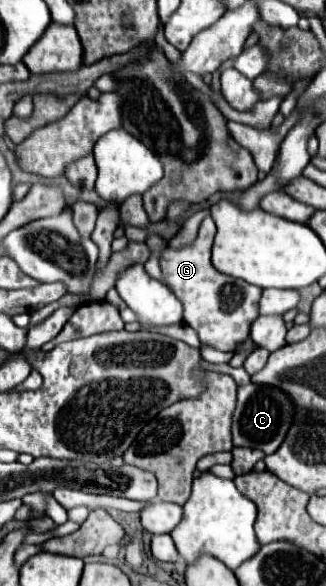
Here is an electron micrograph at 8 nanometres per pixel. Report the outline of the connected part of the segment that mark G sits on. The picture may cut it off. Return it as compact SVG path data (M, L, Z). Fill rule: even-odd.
M205 217L195 241L185 247L163 249L159 263L163 271L163 283L181 299L185 307L185 323L199 335L201 345L215 347L219 351L235 351L239 343L249 337L249 327L257 319L257 305L261 289L245 283L243 279L219 273L211 263L211 245L215 237L215 221Z

